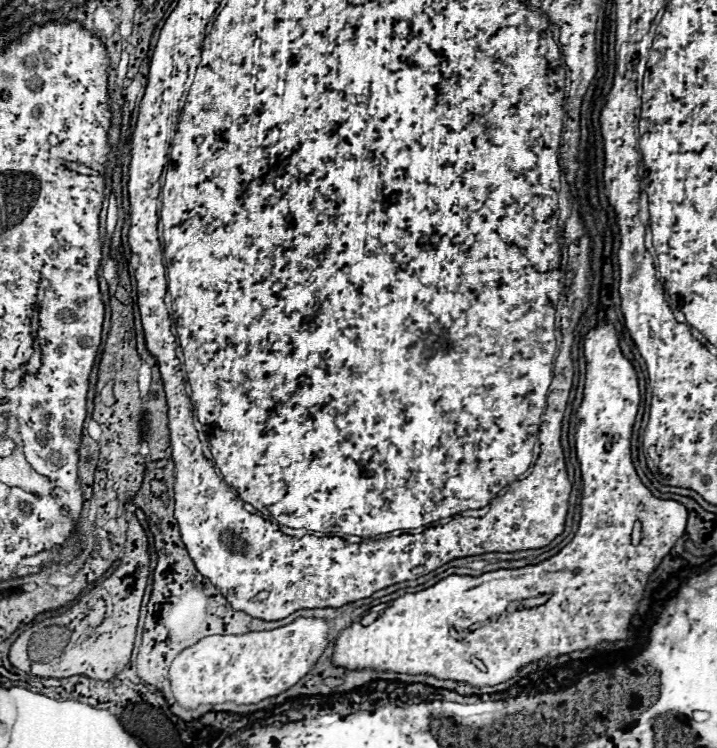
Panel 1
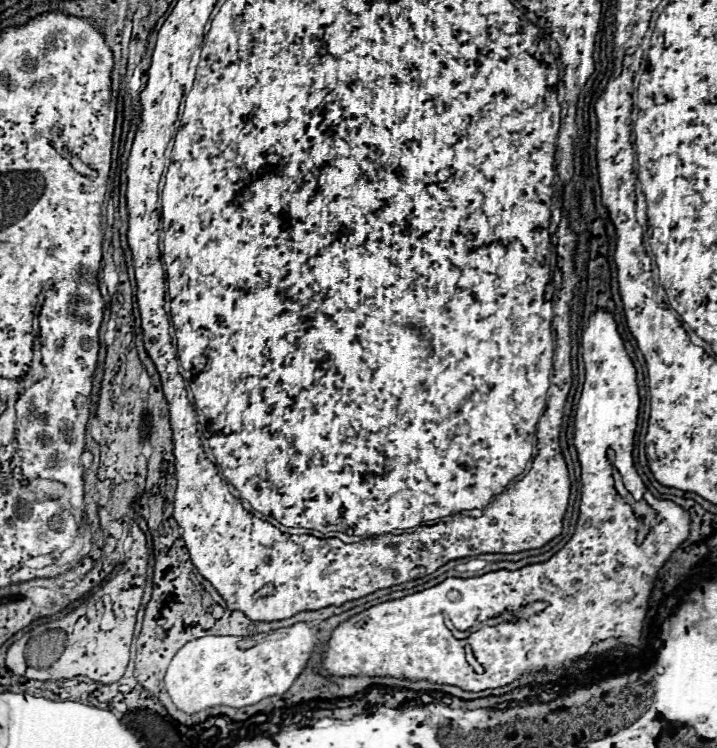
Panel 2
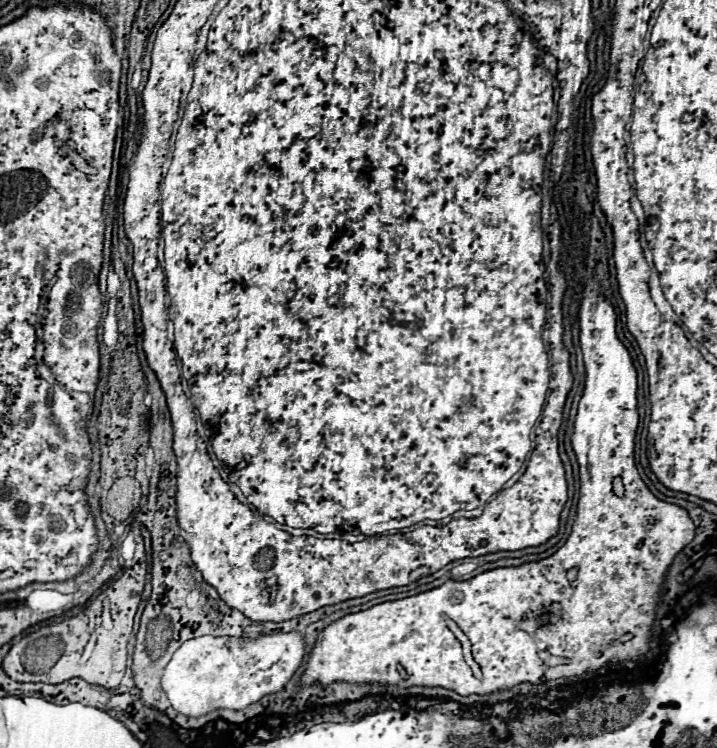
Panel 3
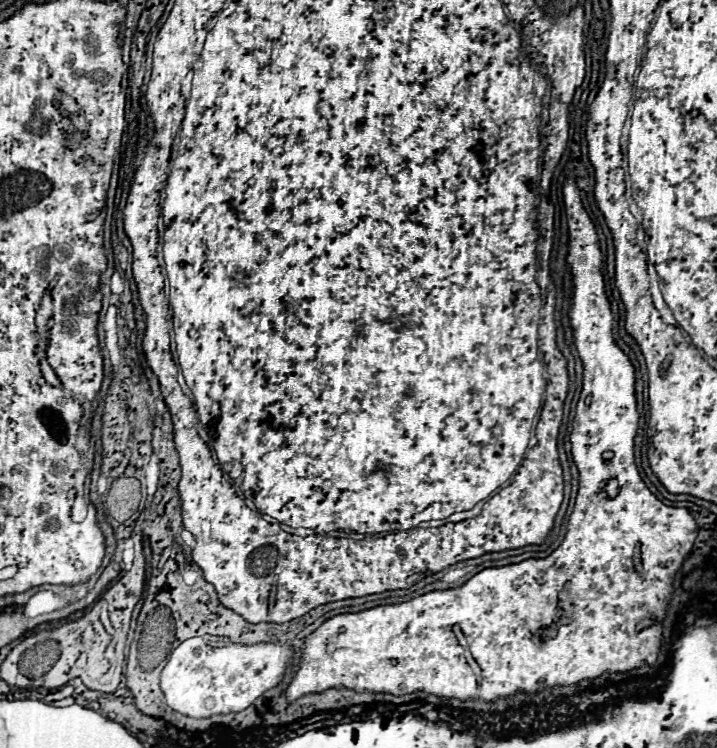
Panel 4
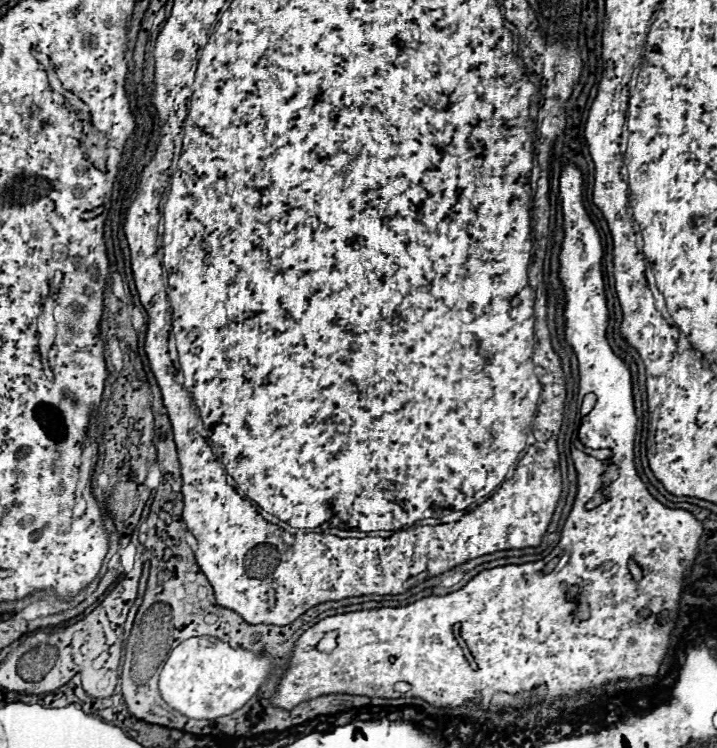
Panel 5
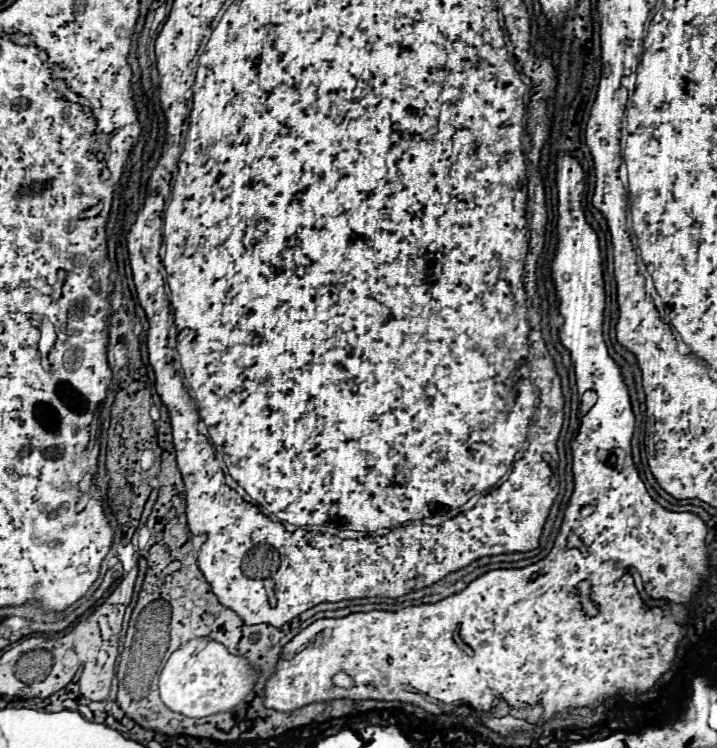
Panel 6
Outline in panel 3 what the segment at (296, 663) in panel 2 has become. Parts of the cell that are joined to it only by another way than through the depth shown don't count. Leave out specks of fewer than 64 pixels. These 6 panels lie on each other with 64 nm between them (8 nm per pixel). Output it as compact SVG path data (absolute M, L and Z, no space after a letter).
M280 632L258 638L205 635L186 640L168 662L162 688L172 708L184 716L201 716L218 710L242 710L266 694L284 690L306 654L302 632Z

